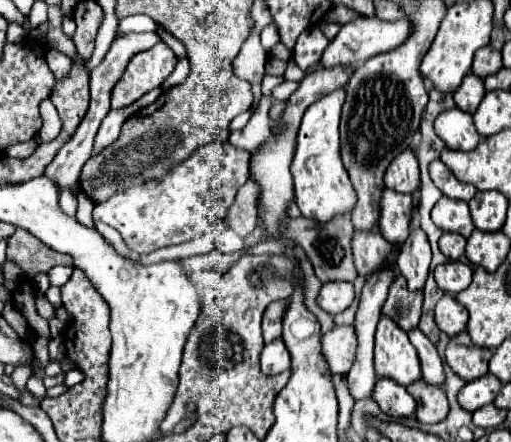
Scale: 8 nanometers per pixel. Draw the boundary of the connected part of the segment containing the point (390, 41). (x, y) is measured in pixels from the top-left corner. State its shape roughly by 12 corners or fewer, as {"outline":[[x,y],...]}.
{"outline":[[357,18],[341,26],[323,66],[351,64],[395,50],[411,20]]}

